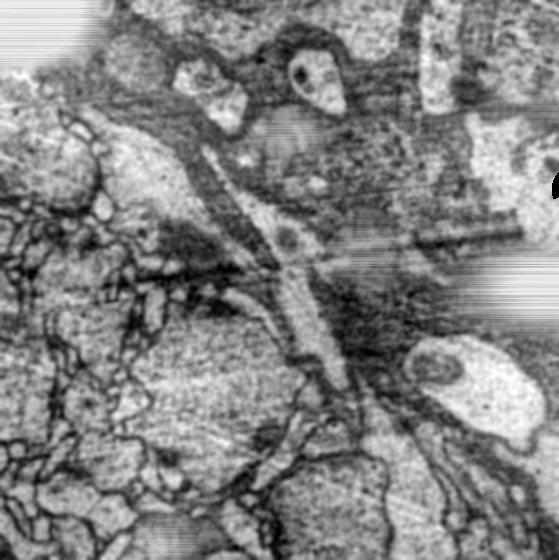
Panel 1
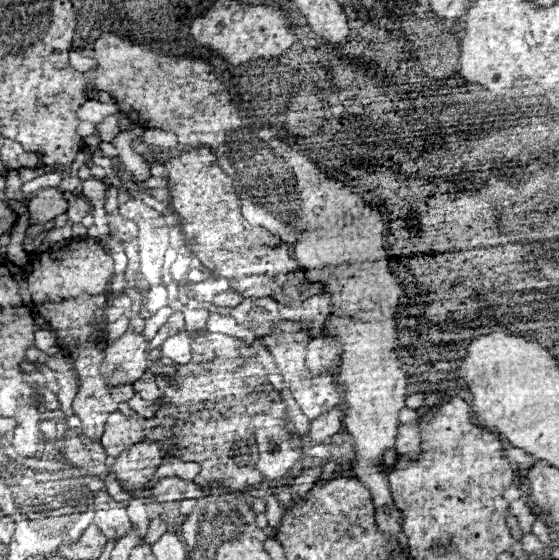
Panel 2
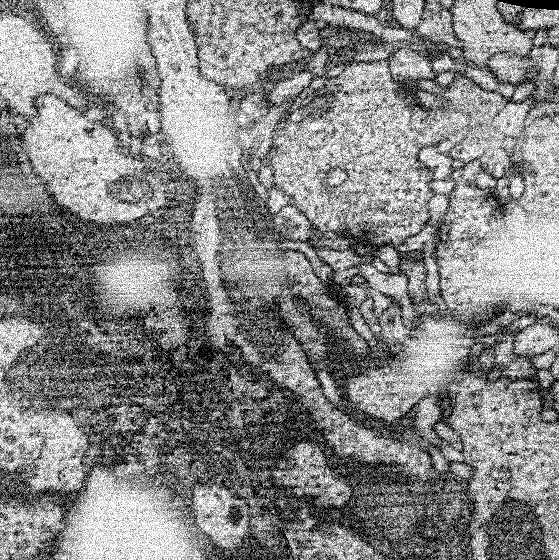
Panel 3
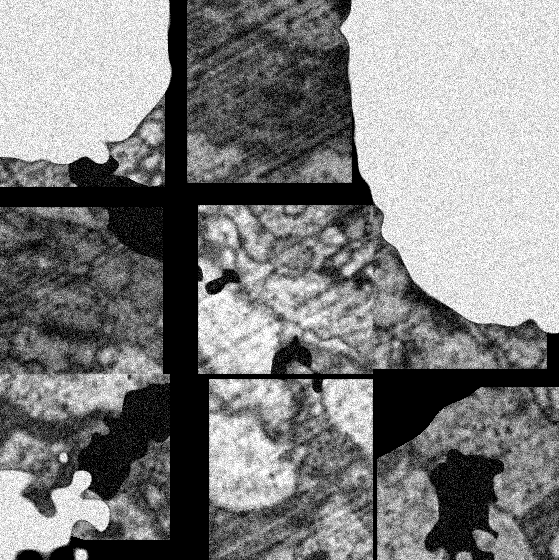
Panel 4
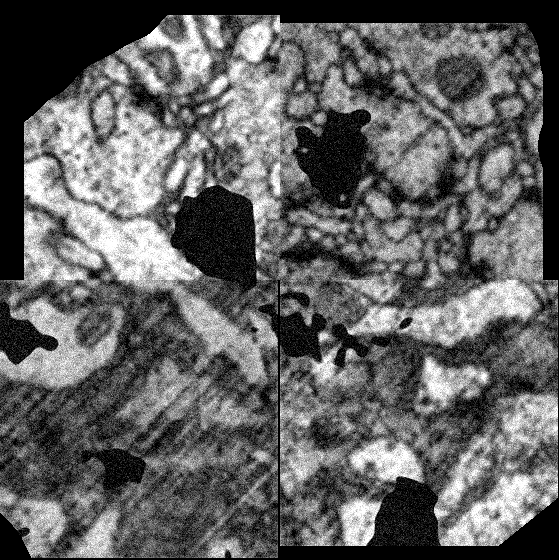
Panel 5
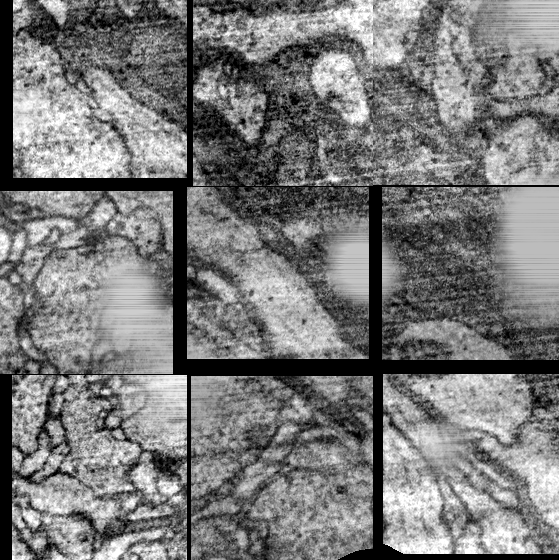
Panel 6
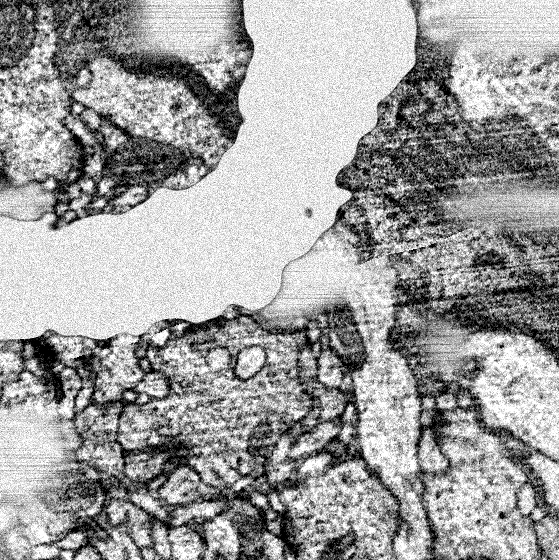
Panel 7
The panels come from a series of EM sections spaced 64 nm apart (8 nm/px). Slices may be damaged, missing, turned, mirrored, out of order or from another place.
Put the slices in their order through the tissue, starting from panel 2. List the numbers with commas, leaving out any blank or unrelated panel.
2, 4, 7, 5, 3, 1, 6

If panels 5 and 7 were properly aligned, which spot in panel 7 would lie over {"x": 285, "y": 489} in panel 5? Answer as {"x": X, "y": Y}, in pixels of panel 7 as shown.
{"x": 393, "y": 124}

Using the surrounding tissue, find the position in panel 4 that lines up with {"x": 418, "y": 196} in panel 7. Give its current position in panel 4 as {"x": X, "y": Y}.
{"x": 339, "y": 46}

